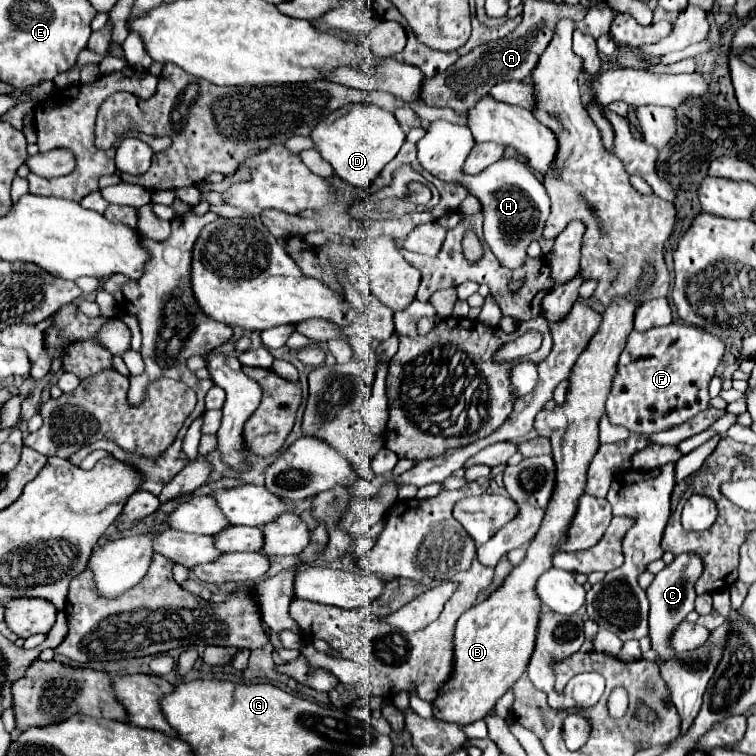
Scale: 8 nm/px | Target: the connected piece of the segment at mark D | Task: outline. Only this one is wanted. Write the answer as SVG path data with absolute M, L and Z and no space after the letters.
M348 104L338 112L332 112L324 122L312 130L314 148L326 162L332 164L334 174L352 186L368 186L380 170L398 154L406 134L398 126L392 112L372 104Z

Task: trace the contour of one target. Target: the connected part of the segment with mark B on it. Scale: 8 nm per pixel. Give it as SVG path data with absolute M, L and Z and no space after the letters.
M618 296L614 304L606 308L600 332L596 332L592 346L586 348L584 356L580 356L576 368L572 370L572 388L568 390L568 400L564 406L556 406L552 412L540 410L536 414L534 428L540 436L550 438L554 450L552 456L558 468L556 496L548 506L540 530L528 546L524 562L512 570L512 574L490 598L474 604L458 618L452 634L452 672L438 696L432 700L432 712L436 720L454 722L458 726L468 726L476 720L482 720L488 712L494 710L498 698L504 696L526 672L536 640L536 620L542 606L534 584L538 576L552 566L552 552L556 550L554 544L564 540L564 528L568 526L568 520L572 520L572 512L576 512L578 496L584 492L588 464L600 446L598 420L604 414L604 402L610 392L616 360L626 344L628 334L632 332L632 312L636 306L638 304L632 298Z

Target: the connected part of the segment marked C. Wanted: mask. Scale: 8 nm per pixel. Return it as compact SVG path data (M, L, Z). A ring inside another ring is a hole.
M680 554L674 558L674 562L668 568L664 568L662 572L656 574L654 582L646 590L648 600L650 600L650 632L648 632L648 636L652 642L652 650L658 652L658 656L664 660L672 660L676 656L676 652L672 648L672 636L674 636L674 630L686 618L686 614L694 610L694 598L696 598L694 582L698 580L700 572L702 572L702 560L698 556Z

